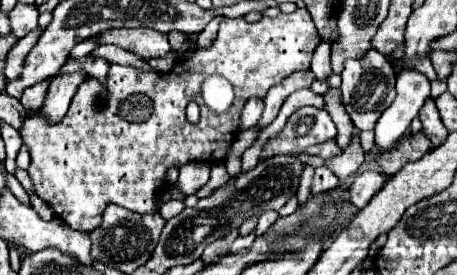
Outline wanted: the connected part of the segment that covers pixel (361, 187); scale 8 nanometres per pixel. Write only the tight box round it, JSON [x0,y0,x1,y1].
[348,172,386,208]

